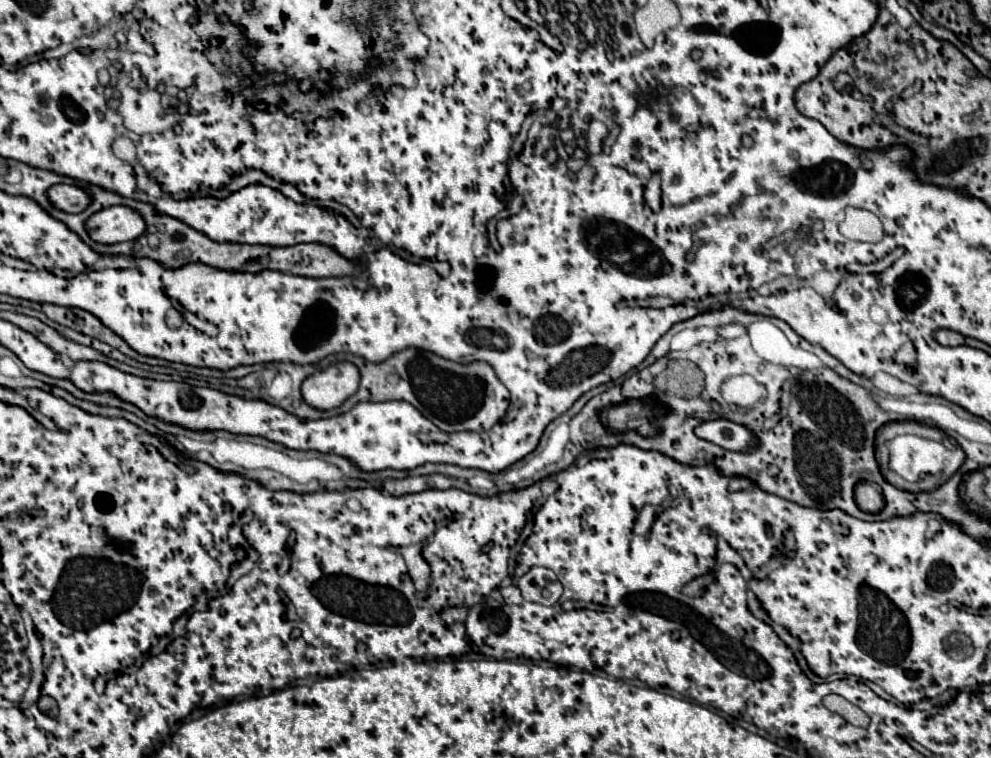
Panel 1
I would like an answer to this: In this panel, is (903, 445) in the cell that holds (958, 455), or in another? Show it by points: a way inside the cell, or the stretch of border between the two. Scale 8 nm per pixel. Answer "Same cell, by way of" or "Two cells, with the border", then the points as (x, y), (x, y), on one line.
Same cell, by way of (915, 445)

